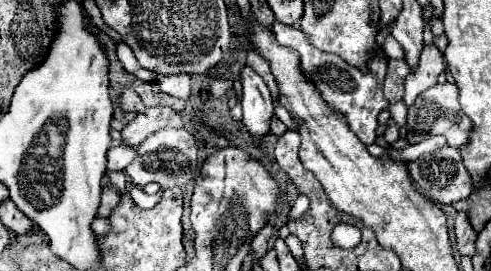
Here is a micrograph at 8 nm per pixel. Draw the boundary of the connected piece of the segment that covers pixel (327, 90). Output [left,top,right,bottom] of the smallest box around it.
[271,22,389,144]

